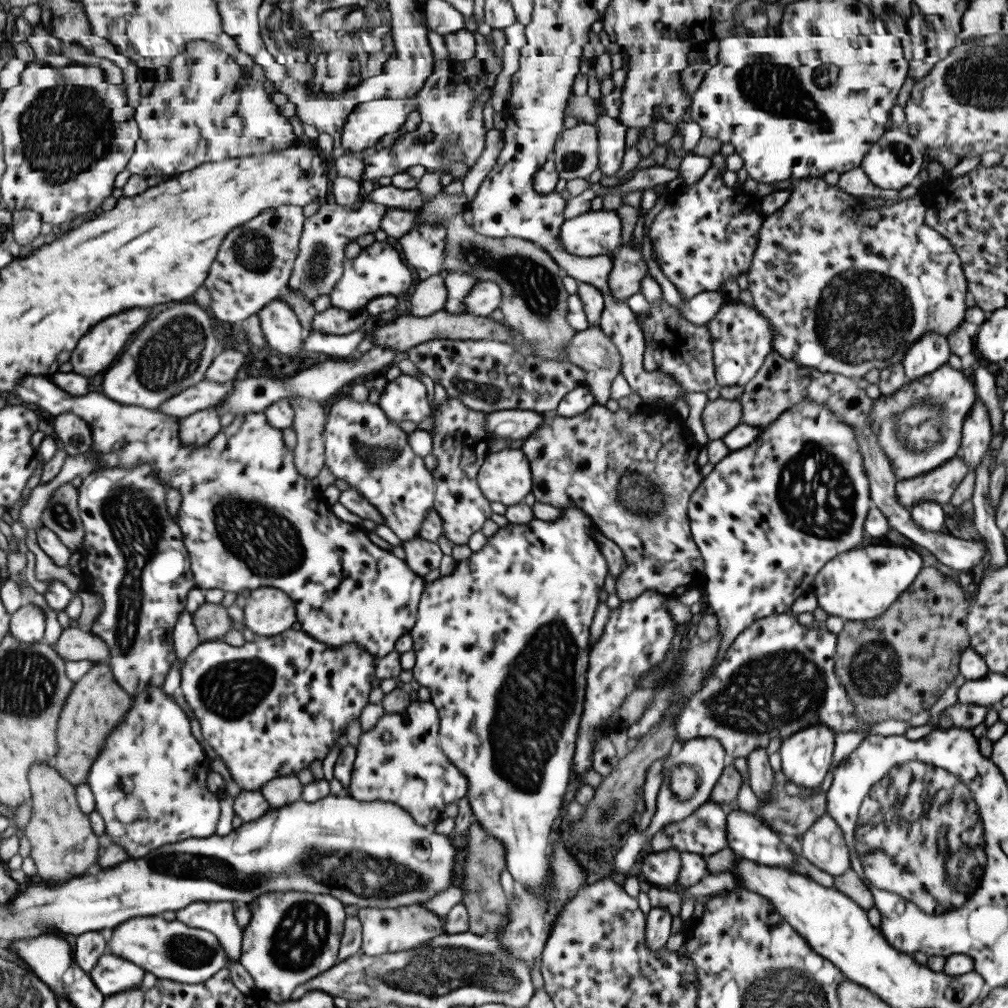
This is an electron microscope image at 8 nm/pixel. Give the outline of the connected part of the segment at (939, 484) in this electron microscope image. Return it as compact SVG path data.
M957 454L921 476L897 481L894 486L896 501L907 510L922 500L940 503L948 509L949 498L967 470L968 466Z

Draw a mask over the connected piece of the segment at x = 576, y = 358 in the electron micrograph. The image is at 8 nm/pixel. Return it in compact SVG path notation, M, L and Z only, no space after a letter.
M598 326L587 327L570 338L566 360L585 373L584 385L593 394L595 404L609 400L611 382L620 374L620 355Z

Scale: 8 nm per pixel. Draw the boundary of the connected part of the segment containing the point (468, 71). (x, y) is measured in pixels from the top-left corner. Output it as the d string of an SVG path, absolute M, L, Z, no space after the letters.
M477 31L472 33L475 41L475 54L466 62L457 62L447 58L445 60L434 61L434 69L431 75L426 78L425 84L419 90L419 94L413 98L417 104L417 112L420 115L420 122L415 130L397 136L393 142L385 148L381 148L371 156L364 159L363 181L376 181L384 177L391 177L400 174L407 168L421 165L427 172L437 174L439 178L444 174L451 176L451 181L460 180L468 172L473 164L477 164L477 157L480 157L485 148L484 137L487 132L483 126L482 110L484 104L493 96L493 86L501 65L499 58L491 52L491 39L483 37Z

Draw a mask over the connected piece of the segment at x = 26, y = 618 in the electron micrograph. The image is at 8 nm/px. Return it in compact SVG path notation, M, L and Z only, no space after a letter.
M24 602L22 607L11 616L10 632L23 644L44 642L45 623L47 623L47 616L45 616L43 608Z

